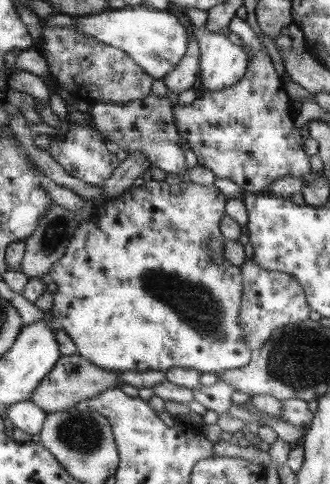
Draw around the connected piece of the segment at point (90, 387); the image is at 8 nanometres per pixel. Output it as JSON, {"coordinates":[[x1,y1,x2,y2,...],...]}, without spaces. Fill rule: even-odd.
{"coordinates":[[77,352,72,355,63,355,54,369,43,379,37,391,31,396,31,401,41,407,47,414,65,411,75,407,78,402,84,399,93,398,105,392,110,387,121,388,123,384,118,381,115,372,109,372,95,366,89,360,83,359]]}

